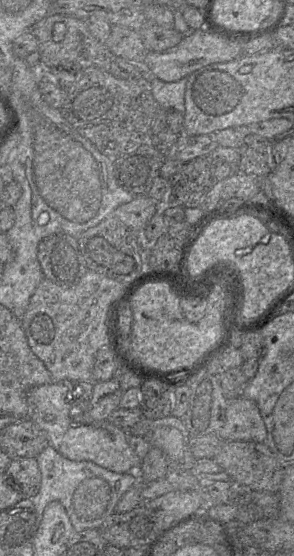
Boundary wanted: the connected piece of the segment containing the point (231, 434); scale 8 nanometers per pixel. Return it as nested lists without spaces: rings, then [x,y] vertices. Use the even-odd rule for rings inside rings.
[[[243,396],[229,400],[225,422],[217,435],[222,441],[264,443],[267,430],[257,404]]]

